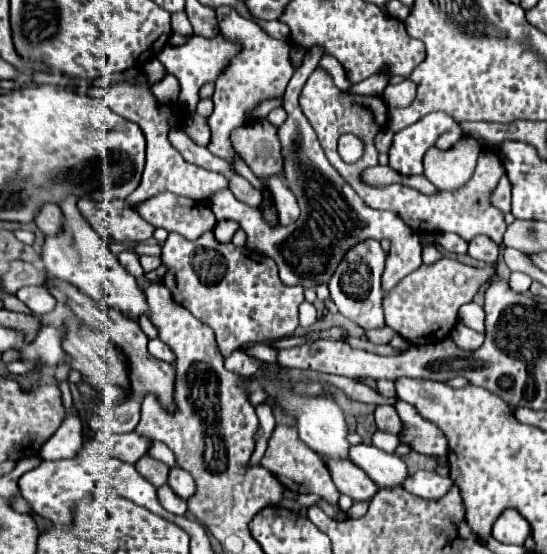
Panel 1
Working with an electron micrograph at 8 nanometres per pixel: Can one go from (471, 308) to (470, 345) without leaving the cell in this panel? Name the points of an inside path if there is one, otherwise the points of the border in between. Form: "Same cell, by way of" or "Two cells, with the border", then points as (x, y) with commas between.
Two cells, with the border (458, 322), (472, 328), (479, 334), (484, 334)

